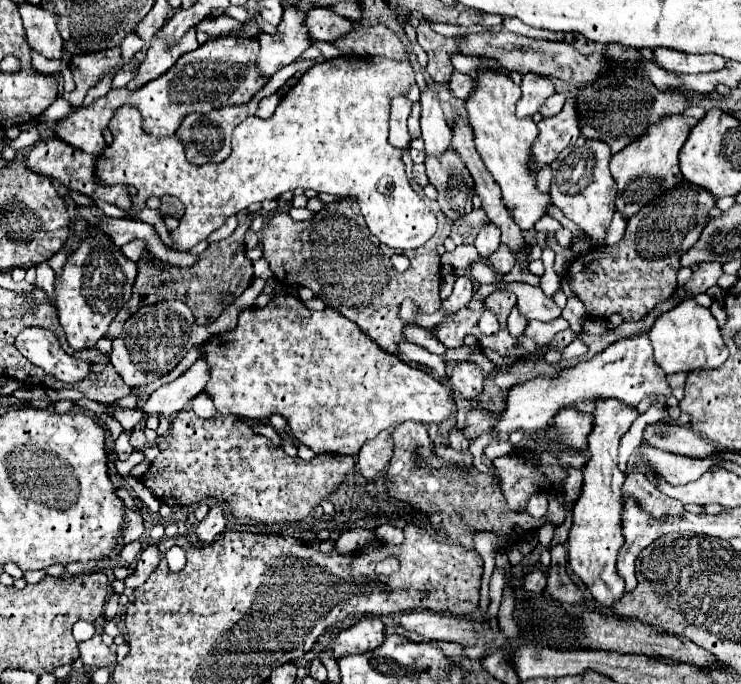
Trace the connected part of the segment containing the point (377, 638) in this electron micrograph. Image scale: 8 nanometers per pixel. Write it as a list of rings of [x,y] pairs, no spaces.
[[[365,618],[357,622],[355,626],[339,632],[331,644],[333,656],[341,658],[347,654],[357,652],[369,652],[383,644],[385,640],[385,628],[379,618]]]

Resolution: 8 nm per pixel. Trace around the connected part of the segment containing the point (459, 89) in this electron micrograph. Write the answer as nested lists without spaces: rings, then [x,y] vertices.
[[[453,72],[453,74],[451,74],[451,78],[449,78],[449,90],[451,90],[451,94],[453,94],[455,98],[465,100],[465,98],[467,98],[467,94],[471,94],[473,86],[475,86],[475,82],[473,82],[473,78],[471,78],[471,76],[467,76],[467,74]]]

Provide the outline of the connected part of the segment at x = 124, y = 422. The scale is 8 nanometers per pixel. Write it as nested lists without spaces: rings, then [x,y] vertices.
[[[113,408],[111,410],[113,416],[121,422],[121,426],[125,430],[131,430],[131,424],[137,424],[139,418],[143,418],[143,412],[141,410],[129,410],[129,408]]]

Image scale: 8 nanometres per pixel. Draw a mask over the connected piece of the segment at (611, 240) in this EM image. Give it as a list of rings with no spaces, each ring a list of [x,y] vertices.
[[[615,212],[613,222],[611,222],[609,228],[607,228],[605,244],[615,244],[617,240],[621,240],[621,236],[623,236],[623,232],[625,232],[625,222],[623,222],[623,220],[625,220],[625,218],[623,218],[619,212]]]

